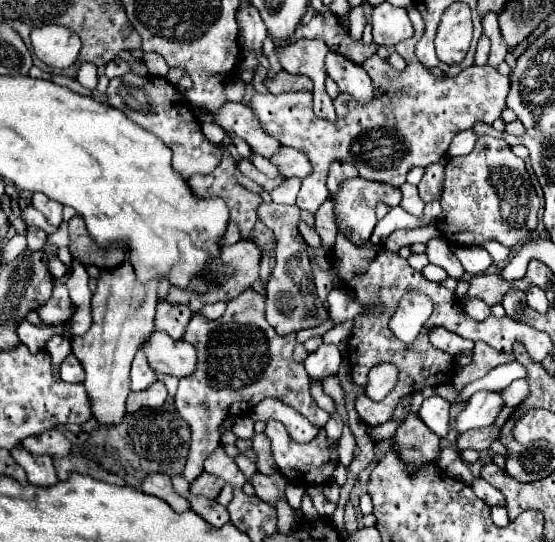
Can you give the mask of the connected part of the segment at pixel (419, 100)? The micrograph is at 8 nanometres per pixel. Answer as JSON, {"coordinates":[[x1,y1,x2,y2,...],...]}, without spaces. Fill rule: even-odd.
{"coordinates":[[414,35,412,39,396,45,396,53,400,53,406,61,404,71,392,69,392,65,378,55,364,61,364,69,374,83,374,101,358,103,354,97,348,97,348,93,338,93,334,99,336,121,332,123,318,117,314,119,312,91,282,95,258,93,252,99,250,107,260,117,262,129,276,137,282,145,304,151,314,167,312,175,302,181,302,189,296,199,296,205,302,211,316,215,318,207,330,195,326,177,332,161,348,161,358,169,362,179,400,187,406,183,406,175,412,167,438,163,442,155,446,155,456,133,474,127,478,121,492,125,500,117,506,107,504,99,510,91,508,77,500,75,498,69,484,65,468,67,454,79,438,79,418,61,414,53,418,41,420,37]]}

